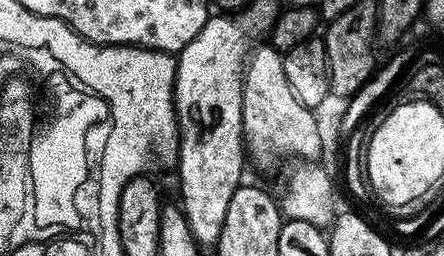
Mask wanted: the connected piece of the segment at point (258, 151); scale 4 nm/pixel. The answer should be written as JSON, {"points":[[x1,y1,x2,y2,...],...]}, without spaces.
{"points":[[260,44,248,55,242,88,242,120,247,153,260,166,268,166,279,158,294,160,319,159,322,143,318,138,313,111,294,96,290,80,286,80,284,55,270,44]]}

